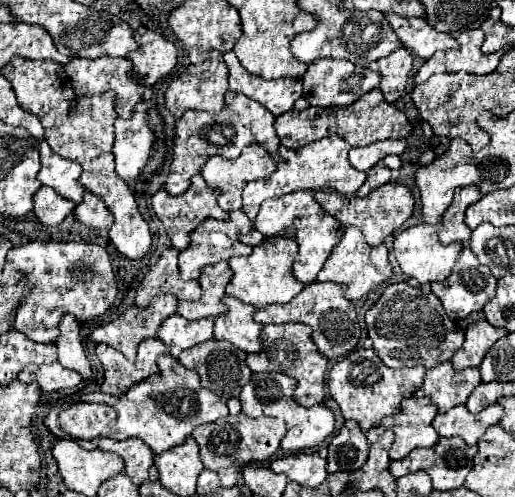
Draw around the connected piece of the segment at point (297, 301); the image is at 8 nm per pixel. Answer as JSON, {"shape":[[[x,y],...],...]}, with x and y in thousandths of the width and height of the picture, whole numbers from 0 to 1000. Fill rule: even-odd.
{"shape":[[[604,569],[592,573],[592,581],[565,602],[565,610],[550,614],[518,614],[495,626],[495,646],[503,650],[557,650],[557,646],[581,646],[596,650],[608,662],[608,690],[619,698],[619,706],[635,718],[650,718],[654,710],[674,714],[697,686],[697,650],[693,630],[682,614],[682,606],[670,602],[670,577],[654,569]],[[670,702],[670,706],[662,706]]]}

